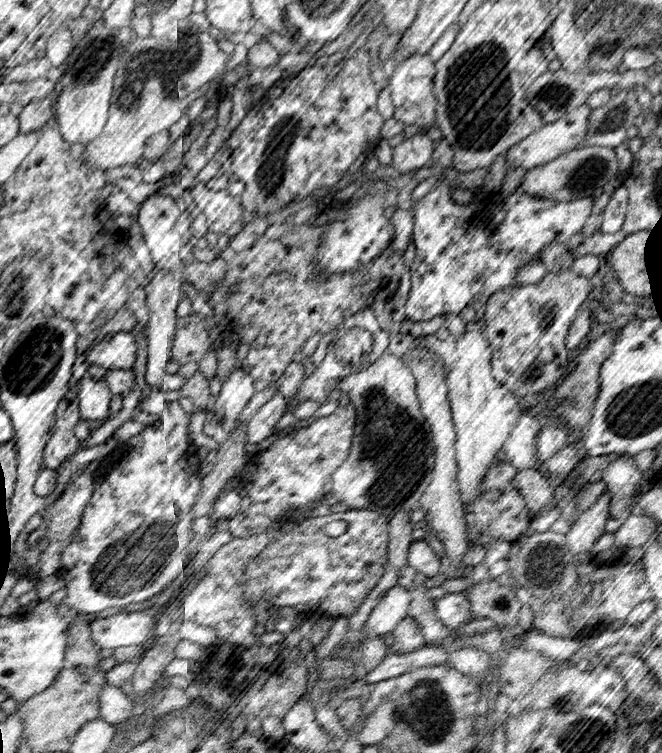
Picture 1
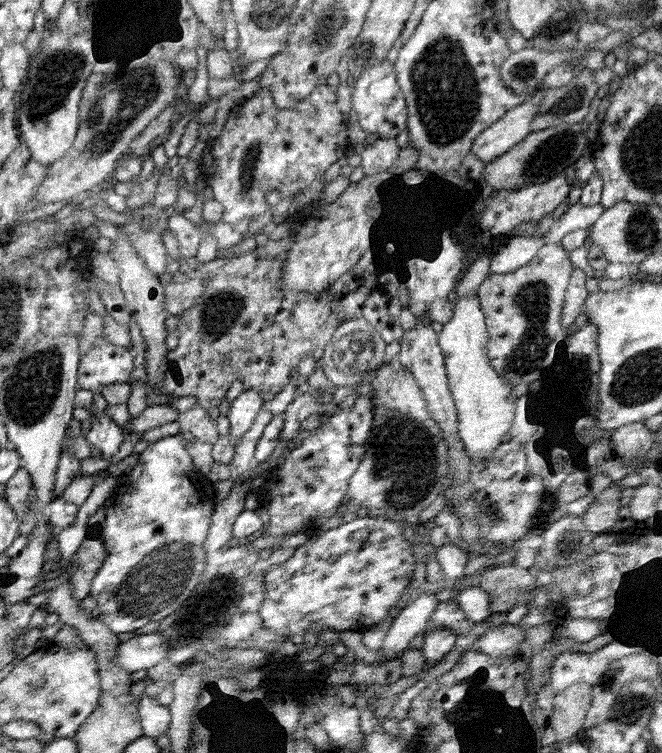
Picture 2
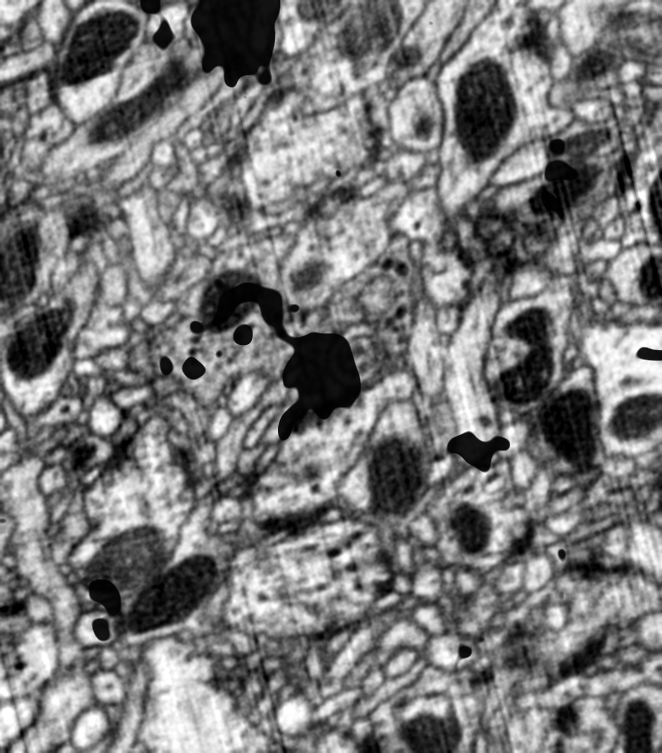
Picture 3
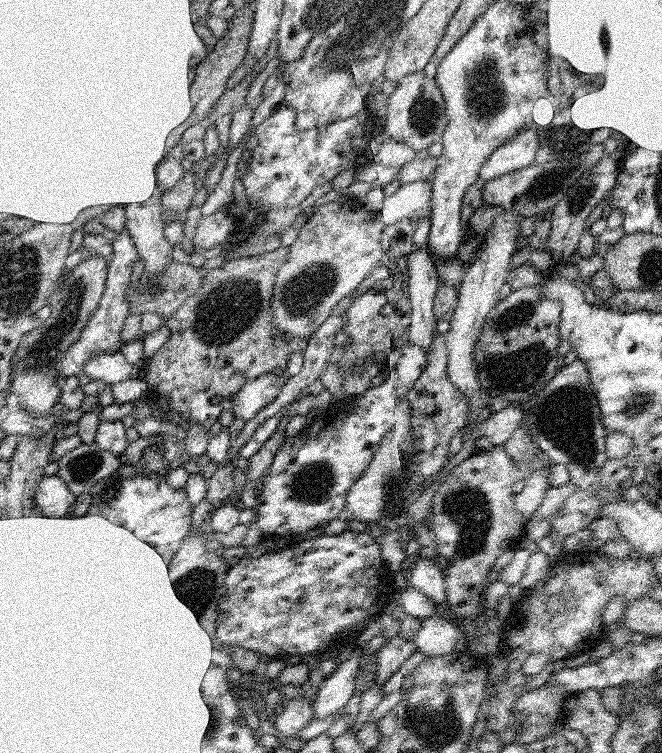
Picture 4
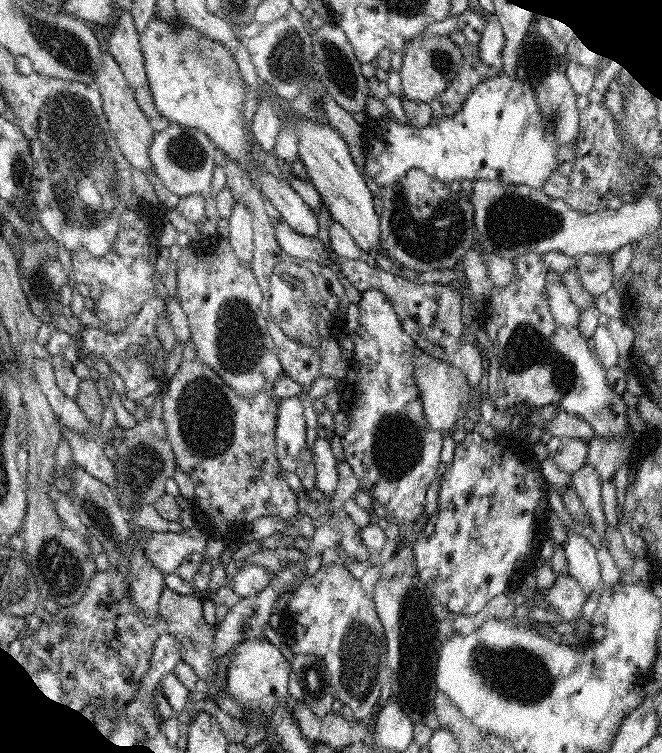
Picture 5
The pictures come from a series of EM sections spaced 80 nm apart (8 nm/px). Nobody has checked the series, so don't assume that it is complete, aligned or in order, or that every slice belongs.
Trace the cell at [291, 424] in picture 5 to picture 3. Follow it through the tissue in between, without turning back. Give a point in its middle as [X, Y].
[249, 389]

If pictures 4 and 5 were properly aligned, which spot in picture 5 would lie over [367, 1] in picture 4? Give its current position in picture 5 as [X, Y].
[59, 132]

